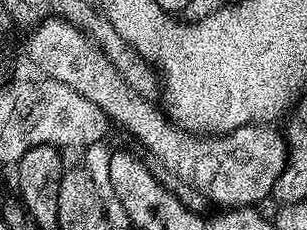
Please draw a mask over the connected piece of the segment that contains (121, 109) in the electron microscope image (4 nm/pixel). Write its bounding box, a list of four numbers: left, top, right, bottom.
[25,17,287,209]

